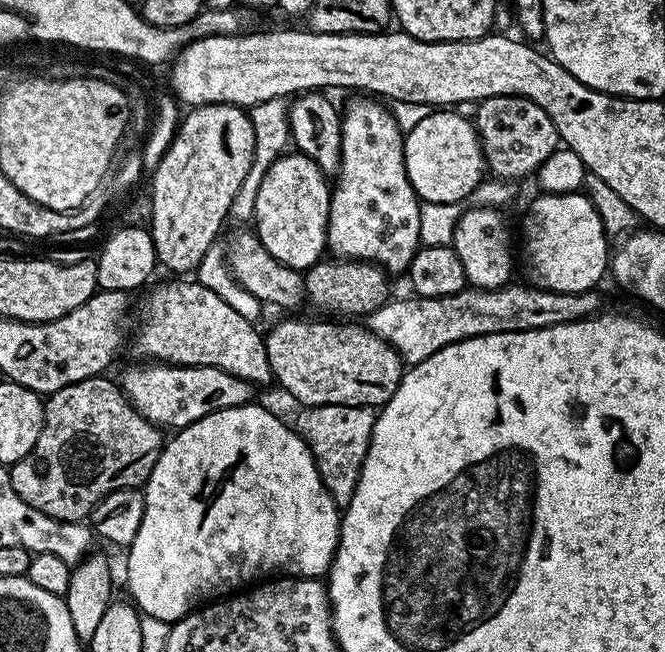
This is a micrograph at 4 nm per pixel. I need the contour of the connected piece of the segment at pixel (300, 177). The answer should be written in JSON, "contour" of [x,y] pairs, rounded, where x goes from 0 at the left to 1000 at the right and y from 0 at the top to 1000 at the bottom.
{"contour":[[[423,236],[409,253],[397,261],[397,271],[386,288],[385,322],[382,330],[382,354],[391,363],[394,377],[418,402],[432,411],[462,414],[481,403],[490,387],[493,367],[493,310],[496,305],[496,282],[489,265],[481,262],[463,239]]]}

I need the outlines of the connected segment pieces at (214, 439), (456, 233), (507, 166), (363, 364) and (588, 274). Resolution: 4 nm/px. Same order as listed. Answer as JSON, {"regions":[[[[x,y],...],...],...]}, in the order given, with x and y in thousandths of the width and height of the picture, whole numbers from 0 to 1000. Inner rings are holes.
{"regions":[[[[374,617],[347,626],[317,632],[310,641],[293,644],[286,653],[269,658],[259,676],[248,679],[235,701],[235,713],[215,744],[217,787],[214,807],[208,807],[208,819],[191,842],[192,847],[192,908],[197,925],[218,945],[251,954],[263,954],[293,939],[296,933],[341,916],[368,899],[383,897],[398,887],[420,880],[427,887],[481,887],[499,870],[499,853],[505,847],[505,833],[511,828],[513,781],[501,770],[490,752],[484,733],[475,719],[475,710],[465,693],[460,678],[453,672],[444,655],[426,650],[403,626],[386,617]]],[[[704,316],[693,324],[681,353],[677,377],[689,390],[698,428],[711,443],[756,442],[770,423],[770,368],[764,363],[764,344],[750,317]]],[[[744,147],[714,161],[713,192],[726,227],[728,250],[741,271],[762,278],[786,278],[817,255],[832,232],[839,227],[836,195],[803,156],[783,147]]],[[[427,491],[423,497],[415,497],[409,503],[409,511],[402,511],[397,523],[397,535],[403,544],[403,554],[409,563],[409,575],[414,587],[423,589],[436,606],[457,623],[472,620],[519,620],[520,623],[538,623],[550,626],[555,623],[576,623],[580,615],[592,604],[592,598],[602,590],[605,575],[605,554],[595,535],[588,534],[571,515],[564,515],[552,500],[538,498],[535,494],[499,494],[505,497],[486,497],[481,491]]],[[[877,293],[860,296],[824,296],[809,299],[806,308],[794,319],[794,327],[788,331],[788,417],[794,422],[792,434],[803,442],[820,442],[829,448],[887,448],[898,440],[901,433],[917,411],[917,363],[908,356],[905,334],[901,333],[898,322],[884,307]]]]}

